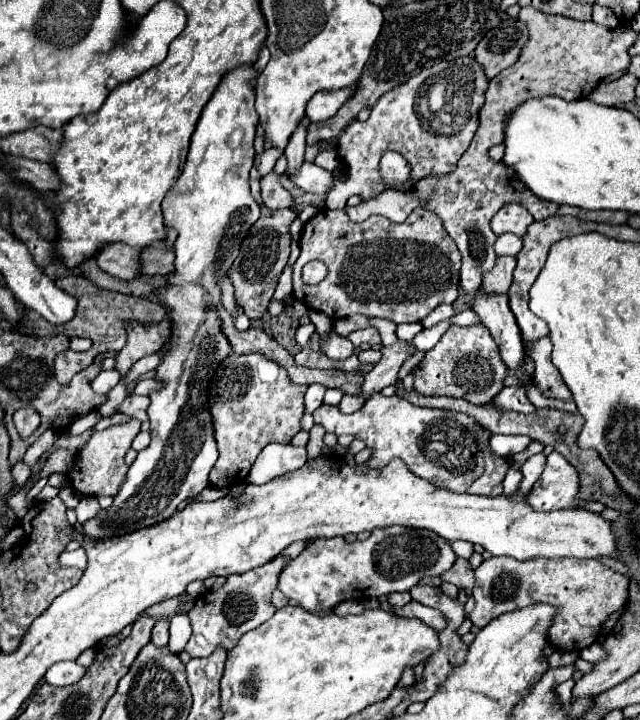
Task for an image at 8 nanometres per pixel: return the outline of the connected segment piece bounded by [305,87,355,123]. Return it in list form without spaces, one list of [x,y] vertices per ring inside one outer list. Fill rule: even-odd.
[[[355,87],[339,89],[339,91],[319,91],[319,93],[315,93],[309,99],[307,107],[305,107],[305,115],[311,117],[311,123],[331,119],[337,113],[337,109],[347,101],[347,97],[351,97],[353,89]]]

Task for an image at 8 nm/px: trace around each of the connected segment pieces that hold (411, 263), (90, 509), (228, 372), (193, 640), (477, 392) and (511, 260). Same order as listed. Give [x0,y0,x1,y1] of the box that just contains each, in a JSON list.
[[293,207,461,325],[75,497,101,524],[209,353,305,489],[185,557,289,657],[413,325,507,405],[483,257,515,295]]

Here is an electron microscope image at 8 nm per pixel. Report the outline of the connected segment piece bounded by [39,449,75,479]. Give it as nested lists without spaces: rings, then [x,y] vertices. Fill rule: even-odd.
[[[55,449],[55,451],[51,453],[51,457],[47,459],[47,463],[43,465],[43,469],[39,471],[39,479],[47,477],[47,475],[51,475],[51,473],[55,473],[55,471],[67,473],[69,467],[73,465],[73,459],[75,459],[75,455],[73,455],[71,451],[67,451],[67,449]]]

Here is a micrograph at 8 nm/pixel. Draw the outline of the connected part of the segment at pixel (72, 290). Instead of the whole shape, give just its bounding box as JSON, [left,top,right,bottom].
[27,275,167,385]

